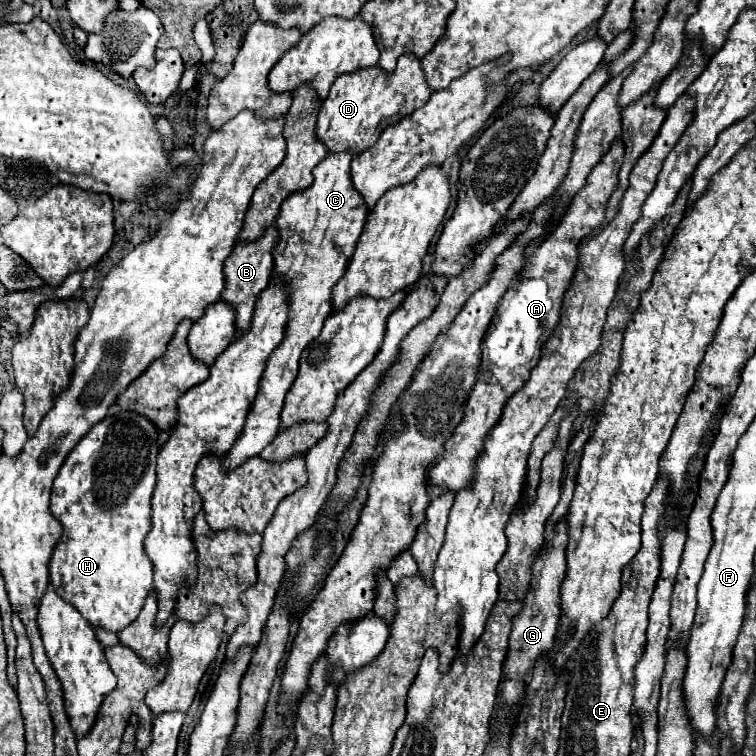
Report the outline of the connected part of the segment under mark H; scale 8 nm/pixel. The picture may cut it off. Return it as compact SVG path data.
M120 411L112 417L98 421L70 451L52 487L50 509L62 523L62 537L50 557L50 583L56 593L74 605L94 627L108 631L122 631L130 625L146 595L154 589L154 567L144 549L144 537L150 531L150 499L156 487L156 457L160 429L136 411Z

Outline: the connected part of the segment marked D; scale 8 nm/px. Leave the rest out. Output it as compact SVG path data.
M412 53L402 55L392 73L374 65L362 67L348 75L340 75L330 87L330 93L318 113L318 139L326 143L328 151L350 149L352 153L360 153L364 147L376 143L384 127L422 107L430 99L430 95L432 89L426 83L420 57Z

